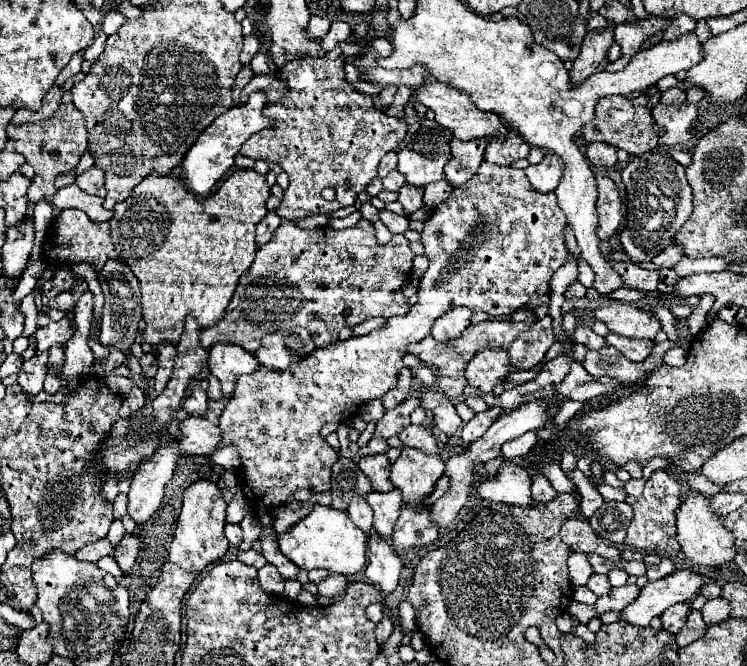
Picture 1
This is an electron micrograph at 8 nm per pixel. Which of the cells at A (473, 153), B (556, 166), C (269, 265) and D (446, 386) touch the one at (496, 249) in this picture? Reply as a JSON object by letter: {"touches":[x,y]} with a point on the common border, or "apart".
{"A":{"touches":[472,176]},"B":{"touches":[533,186]},"C":{"touches":[400,315]},"D":{"touches":[415,341]}}

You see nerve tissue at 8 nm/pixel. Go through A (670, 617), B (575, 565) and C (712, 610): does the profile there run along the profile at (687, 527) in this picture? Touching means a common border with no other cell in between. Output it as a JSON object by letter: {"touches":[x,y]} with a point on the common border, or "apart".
{"A":"apart","B":"apart","C":"apart"}

